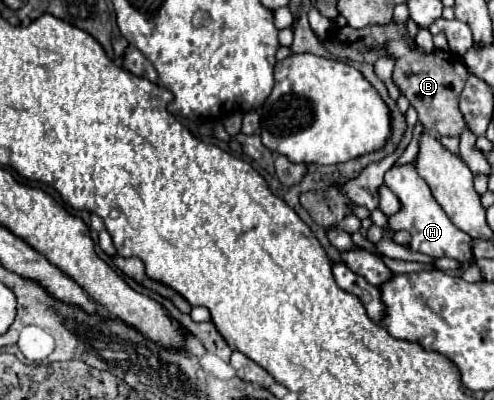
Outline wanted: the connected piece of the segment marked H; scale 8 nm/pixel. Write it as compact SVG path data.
M413 163L393 165L387 175L389 175L389 179L385 185L403 201L403 209L399 211L399 217L389 217L389 229L391 231L409 231L411 233L411 243L409 243L411 251L419 251L419 253L425 253L431 257L451 257L461 263L465 263L465 261L471 263L473 261L471 237L453 225L453 221L447 217L447 213L441 209L441 205L431 195L431 189L425 183L425 179L421 179L417 175L415 165Z

